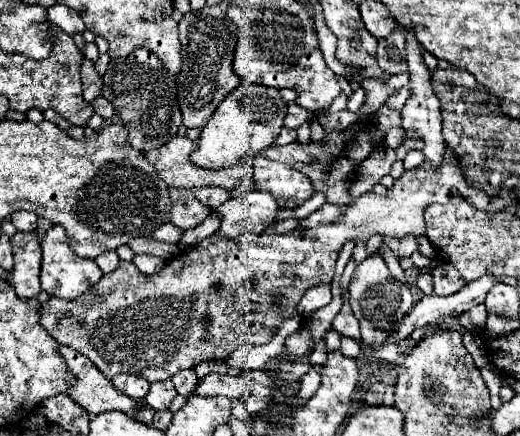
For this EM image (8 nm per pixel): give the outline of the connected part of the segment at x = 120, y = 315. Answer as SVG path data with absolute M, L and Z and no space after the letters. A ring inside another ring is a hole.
M453 156L453 160L445 160L437 168L431 162L423 162L413 170L405 170L385 196L375 192L361 194L357 202L347 208L341 220L327 226L291 234L263 232L259 236L239 234L239 238L211 236L189 252L175 256L157 274L151 276L137 270L133 262L121 260L115 272L101 276L101 280L77 300L67 302L55 296L49 298L41 306L41 324L59 344L85 354L107 378L115 374L135 374L145 378L147 382L163 382L175 372L195 368L203 360L227 360L243 344L267 344L281 328L281 322L287 316L293 316L295 306L299 304L307 288L331 282L335 272L335 260L347 240L369 240L369 236L375 232L397 238L419 238L425 234L425 208L433 202L447 202L447 194L453 188L461 190L461 196L471 204L477 204L479 210L495 210L495 198L491 198L481 188L467 186L463 166L459 166L459 158ZM279 292L281 296L285 296L283 310L275 310L271 302L271 294Z

